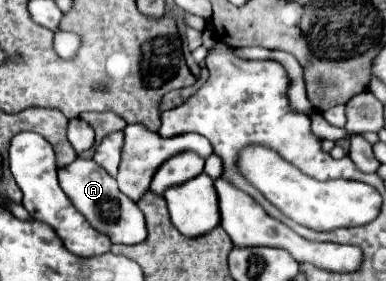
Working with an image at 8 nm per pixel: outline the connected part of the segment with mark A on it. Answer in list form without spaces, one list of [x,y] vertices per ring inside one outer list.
[[[77,156],[71,164],[59,168],[59,182],[61,182],[61,188],[65,190],[65,194],[75,204],[75,208],[87,218],[87,222],[101,234],[109,236],[111,242],[139,244],[147,236],[143,212],[137,208],[137,204],[133,200],[129,200],[125,194],[121,194],[115,178],[111,178],[93,160],[83,160]]]

